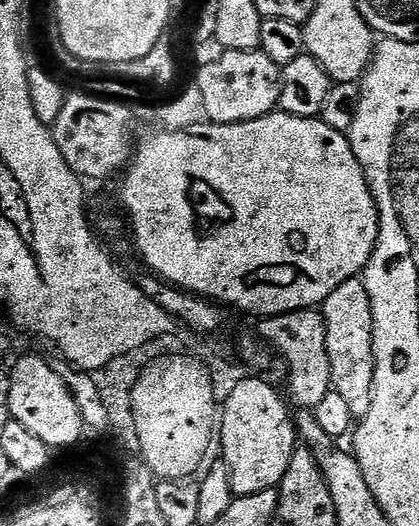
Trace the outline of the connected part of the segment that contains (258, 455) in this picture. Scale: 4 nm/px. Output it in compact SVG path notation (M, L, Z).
M245 377L223 404L223 410L219 415L219 447L221 443L220 454L229 467L230 485L233 486L234 496L272 491L280 484L283 473L287 473L287 465L299 446L299 436L291 411L289 415L290 404L286 402L283 395L282 399L280 393L271 384L264 383L261 379Z

